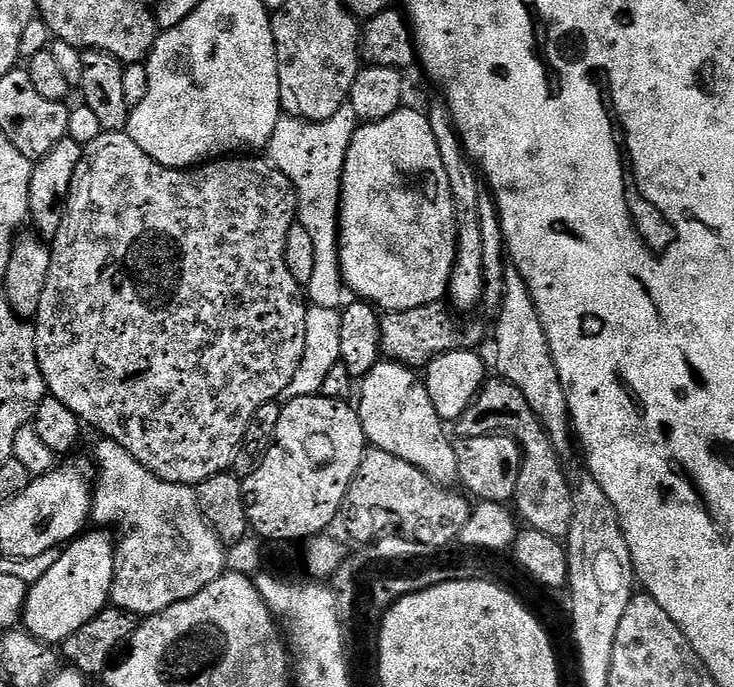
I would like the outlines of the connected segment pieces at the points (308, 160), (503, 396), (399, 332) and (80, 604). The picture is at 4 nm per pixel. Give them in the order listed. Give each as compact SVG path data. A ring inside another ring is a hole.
M350 106L339 108L329 120L298 120L281 118L278 126L274 126L274 134L266 149L267 159L292 184L296 192L296 210L298 223L310 233L314 242L314 275L306 285L306 296L318 307L339 309L340 295L346 292L343 276L340 275L340 187L342 186L342 170L346 162L346 150L356 133L358 117Z
M489 379L470 402L468 409L460 415L460 419L455 421L454 428L464 438L493 434L513 436L524 451L524 469L522 474L518 474L518 490L514 497L514 508L519 519L529 529L536 529L542 534L557 538L567 537L576 509L574 488L568 485L568 480L560 469L561 453L556 451L548 431L544 429L530 402L526 402L526 394L522 394L518 386L514 386L509 380Z
M437 302L418 306L414 310L401 312L384 312L380 318L380 350L389 361L408 365L420 370L427 366L436 356L442 356L453 350L472 350L484 336L480 324L468 324L463 328L447 303Z
M85 531L71 541L41 574L40 581L29 587L22 613L23 627L49 646L71 641L76 632L89 627L95 621L92 619L104 607L109 607L112 579L116 573L116 544L113 537L111 540L104 533L107 531L92 531L96 532Z

